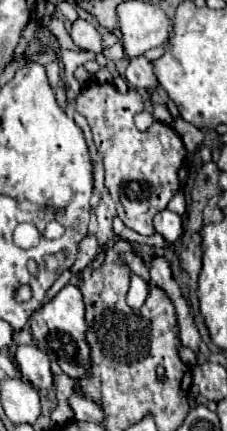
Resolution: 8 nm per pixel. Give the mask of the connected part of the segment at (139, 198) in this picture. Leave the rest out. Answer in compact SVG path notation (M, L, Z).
M94 81L76 97L76 111L88 119L98 155L104 161L106 187L124 209L124 225L148 237L154 235L154 215L162 211L180 189L178 169L182 167L188 151L180 135L170 125L154 121L146 131L138 131L132 119L142 109L142 97L132 87L122 95L114 85Z

